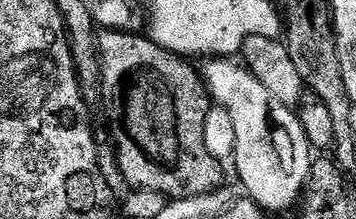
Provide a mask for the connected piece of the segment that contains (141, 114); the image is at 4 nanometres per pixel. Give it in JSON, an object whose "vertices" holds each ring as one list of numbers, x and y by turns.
{"vertices":[[103,30,97,36,99,54,98,87,102,89,102,105,114,137,117,161,132,189,154,189,169,200,198,197,202,193,221,190,224,171,221,160,210,157,204,141,204,125,214,104,199,70,191,67,183,55,175,55,158,46,147,34,132,35,131,30]]}

